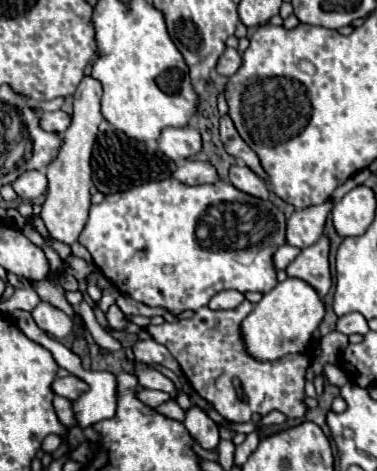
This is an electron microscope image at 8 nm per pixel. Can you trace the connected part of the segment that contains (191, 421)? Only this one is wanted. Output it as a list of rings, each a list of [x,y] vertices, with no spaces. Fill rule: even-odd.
[[[192,406],[186,412],[186,420],[184,420],[186,430],[190,432],[190,436],[204,448],[204,450],[216,450],[218,448],[218,426],[198,408]]]

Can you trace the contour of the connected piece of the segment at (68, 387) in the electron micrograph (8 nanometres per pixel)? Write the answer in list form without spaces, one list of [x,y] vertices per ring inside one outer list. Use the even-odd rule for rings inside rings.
[[[76,376],[56,378],[56,380],[52,382],[52,392],[58,394],[58,396],[68,398],[68,400],[72,400],[72,402],[74,402],[82,392],[86,392],[86,390],[88,390],[86,382],[82,382],[82,380],[76,378]]]

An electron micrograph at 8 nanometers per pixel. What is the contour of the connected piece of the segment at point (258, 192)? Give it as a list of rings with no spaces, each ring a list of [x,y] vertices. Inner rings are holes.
[[[234,166],[230,170],[230,182],[232,182],[234,188],[238,188],[244,194],[268,200],[268,188],[266,188],[266,184],[250,168],[246,168],[246,166]]]

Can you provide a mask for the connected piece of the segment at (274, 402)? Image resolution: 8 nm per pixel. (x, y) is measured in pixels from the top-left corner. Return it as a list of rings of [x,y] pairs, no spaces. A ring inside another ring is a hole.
[[[244,300],[238,308],[226,310],[210,310],[200,308],[192,318],[178,320],[178,322],[164,322],[160,326],[148,326],[146,330],[152,338],[164,344],[170,354],[180,364],[184,376],[188,378],[190,386],[208,402],[212,408],[226,418],[228,422],[250,422],[254,412],[268,414],[272,410],[286,412],[286,416],[302,418],[306,406],[302,404],[304,398],[304,372],[308,368],[308,358],[296,354],[292,362],[256,362],[252,360],[242,346],[240,338],[240,322],[252,312],[252,304]],[[230,318],[232,324],[228,328],[220,328],[220,322]]]

